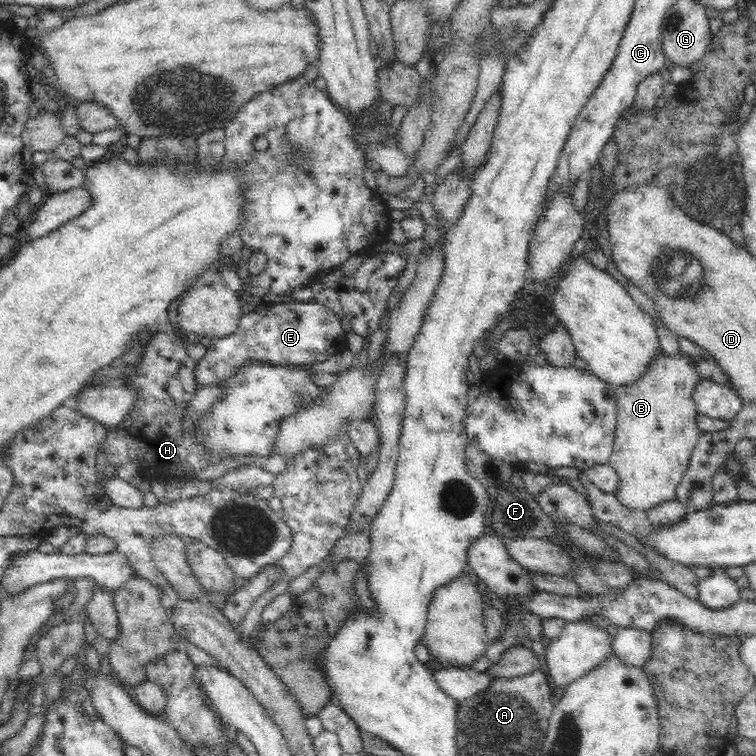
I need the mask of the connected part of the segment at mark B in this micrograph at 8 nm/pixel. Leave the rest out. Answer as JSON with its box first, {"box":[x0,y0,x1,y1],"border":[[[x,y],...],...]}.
{"box":[608,353,701,513],"border":[[[681,353],[679,356],[667,358],[662,354],[650,366],[642,380],[632,386],[614,386],[616,399],[617,430],[615,433],[613,452],[608,459],[610,466],[616,471],[619,485],[615,490],[618,502],[630,510],[648,513],[662,502],[676,499],[676,488],[686,472],[701,432],[696,427],[696,407],[692,393],[699,376],[694,369],[690,356]]]}

